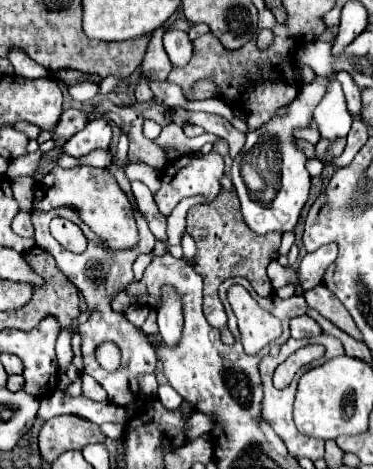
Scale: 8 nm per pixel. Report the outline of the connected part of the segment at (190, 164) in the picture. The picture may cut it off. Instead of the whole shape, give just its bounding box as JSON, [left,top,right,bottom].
[155,152,223,216]

